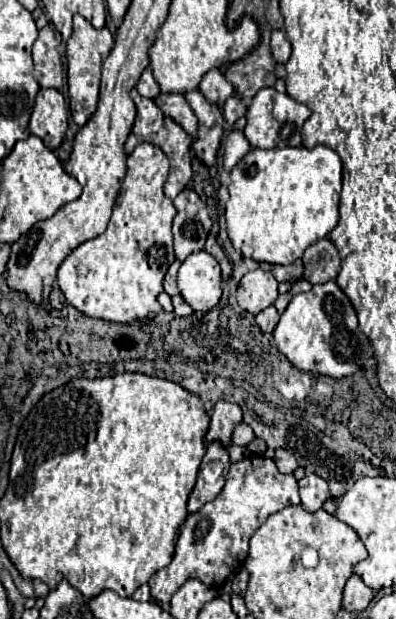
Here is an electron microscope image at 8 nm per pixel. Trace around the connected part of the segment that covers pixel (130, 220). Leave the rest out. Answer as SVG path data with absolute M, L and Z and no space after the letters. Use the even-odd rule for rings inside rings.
M143 142L139 144L127 158L127 176L123 180L119 198L113 206L113 216L109 220L107 230L83 244L79 244L59 266L57 282L67 302L75 306L79 312L109 320L129 324L135 320L143 320L147 316L159 314L163 308L157 302L157 296L163 292L163 276L167 268L175 262L173 252L173 236L171 236L171 220L177 214L173 200L163 194L163 184L169 172L169 158L155 144Z

